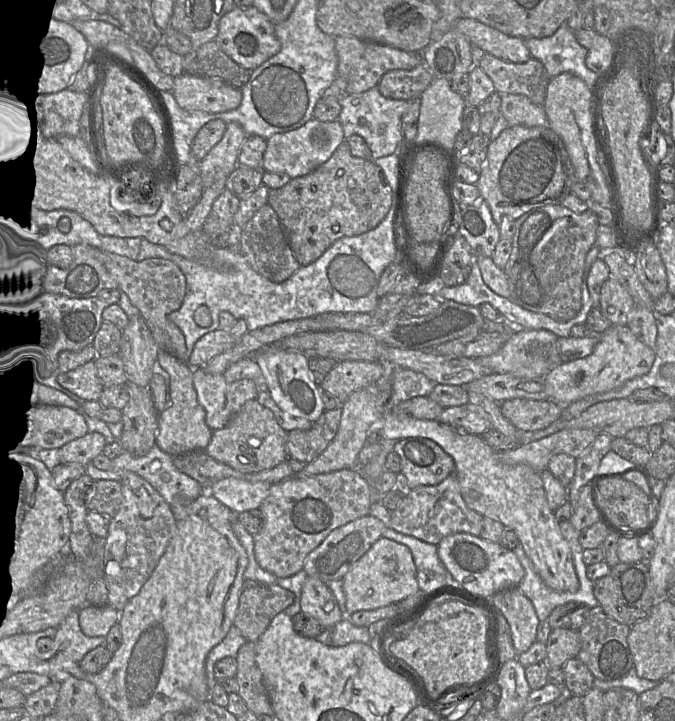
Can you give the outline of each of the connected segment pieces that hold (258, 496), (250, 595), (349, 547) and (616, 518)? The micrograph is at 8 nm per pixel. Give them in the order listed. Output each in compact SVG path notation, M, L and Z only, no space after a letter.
M229 477L205 487L205 491L227 506L235 514L257 509L268 495L271 483L250 482Z
M244 579L239 593L239 605L233 626L237 627L247 642L256 642L268 628L272 619L294 601L294 594L276 583Z
M368 514L337 527L307 555L303 570L308 576L323 582L342 579L351 566L369 550L374 542L382 537L381 532L384 525L381 520Z
M610 477L600 480L595 489L595 502L612 523L641 528L650 519L646 493L628 479Z

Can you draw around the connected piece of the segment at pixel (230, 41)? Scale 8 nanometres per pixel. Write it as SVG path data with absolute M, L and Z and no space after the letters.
M234 7L225 14L219 20L218 33L214 41L230 59L249 71L253 71L281 50L275 34L275 24L255 7Z

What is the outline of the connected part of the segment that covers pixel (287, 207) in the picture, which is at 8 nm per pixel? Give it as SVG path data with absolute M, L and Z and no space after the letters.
M343 142L332 156L311 173L291 179L285 186L272 189L268 204L277 214L287 242L300 266L317 260L334 242L374 229L386 217L392 205L392 189L384 172L373 160L355 157Z

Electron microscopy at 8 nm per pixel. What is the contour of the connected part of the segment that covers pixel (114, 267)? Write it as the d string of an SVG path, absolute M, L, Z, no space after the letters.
M100 249L99 252L100 261L105 269L117 282L118 289L124 292L130 303L138 309L158 346L187 363L184 335L168 318L171 312L180 308L185 296L186 280L179 267L172 261L162 258L135 261Z

